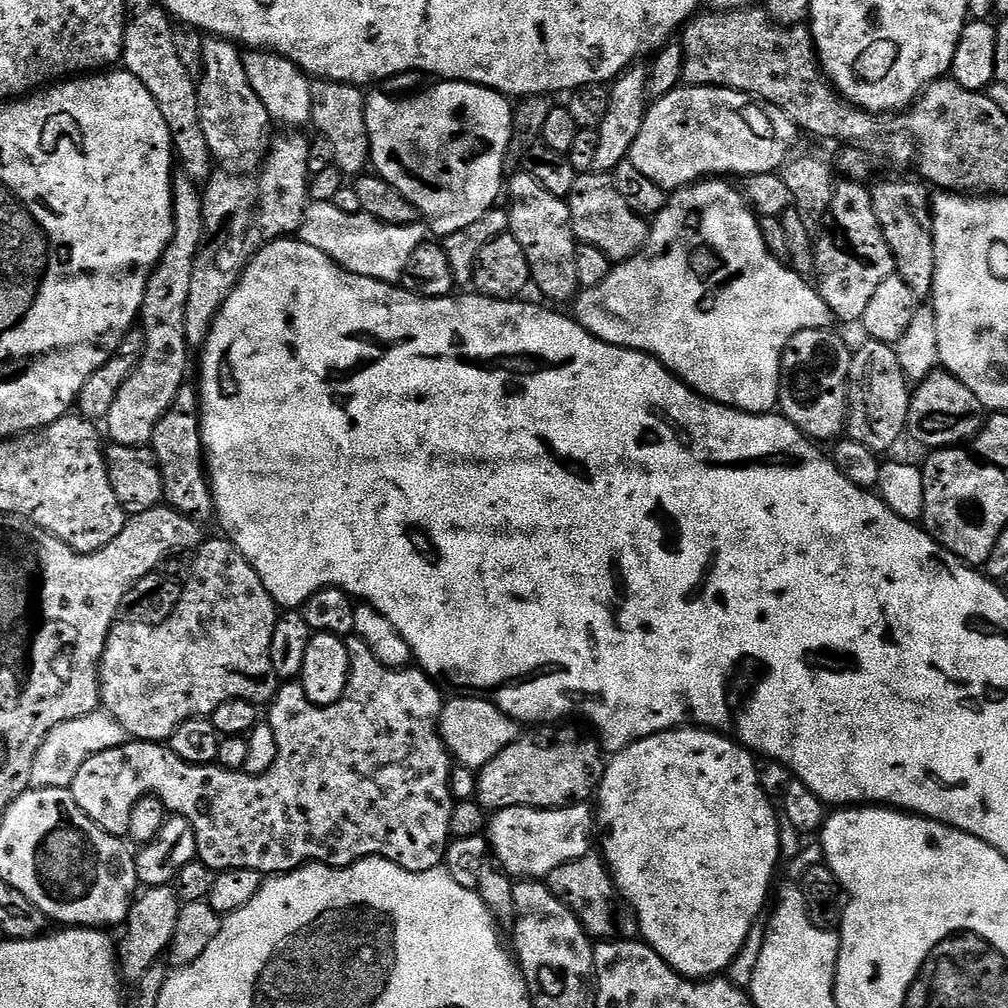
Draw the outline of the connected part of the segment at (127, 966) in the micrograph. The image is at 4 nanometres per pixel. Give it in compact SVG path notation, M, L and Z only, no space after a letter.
M163 884L157 888L144 888L133 899L128 919L122 925L124 937L118 940L118 967L125 981L134 982L150 970L167 953L174 938L174 926L178 926L178 914L182 901L176 896L175 887Z

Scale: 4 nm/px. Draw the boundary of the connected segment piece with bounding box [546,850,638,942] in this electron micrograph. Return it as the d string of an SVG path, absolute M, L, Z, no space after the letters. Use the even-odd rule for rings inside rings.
M599 851L587 852L582 858L574 858L574 862L558 866L558 870L546 877L546 883L548 889L574 914L574 918L578 918L593 941L637 939L636 914L617 890L612 875L608 873L608 865Z

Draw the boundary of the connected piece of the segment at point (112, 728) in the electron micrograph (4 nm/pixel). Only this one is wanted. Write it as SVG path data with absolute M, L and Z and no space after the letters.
M103 710L62 722L54 726L54 730L46 734L42 746L38 746L38 758L34 758L34 766L30 769L30 785L34 788L71 788L74 774L78 774L78 766L82 766L86 758L102 750L114 750L114 746L127 744L129 739L126 730Z

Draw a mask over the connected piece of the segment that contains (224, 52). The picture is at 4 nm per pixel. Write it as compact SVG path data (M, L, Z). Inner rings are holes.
M208 38L204 42L202 62L204 71L198 77L196 89L198 114L202 122L202 134L206 134L206 142L212 151L213 161L220 163L221 160L224 163L221 165L232 166L228 164L236 164L239 160L246 159L247 156L258 155L257 157L259 157L265 151L270 140L270 135L268 136L270 121L266 106L262 106L262 98L258 98L258 94L254 94L254 86L250 86L250 82L246 78L246 66L241 49L231 40Z

